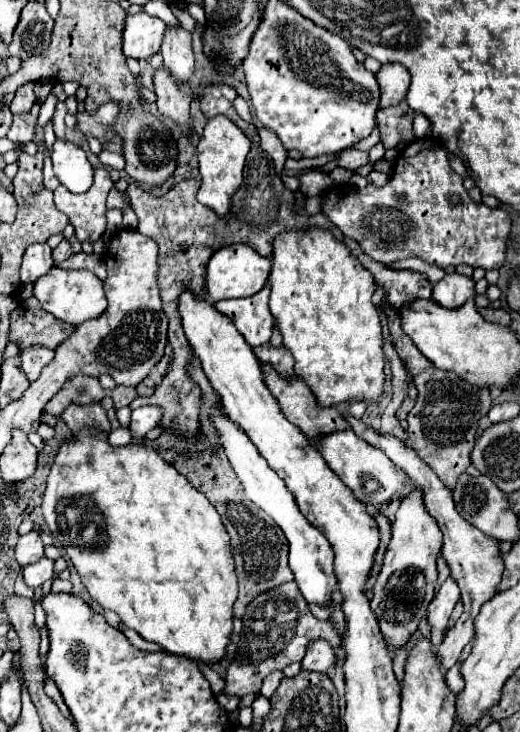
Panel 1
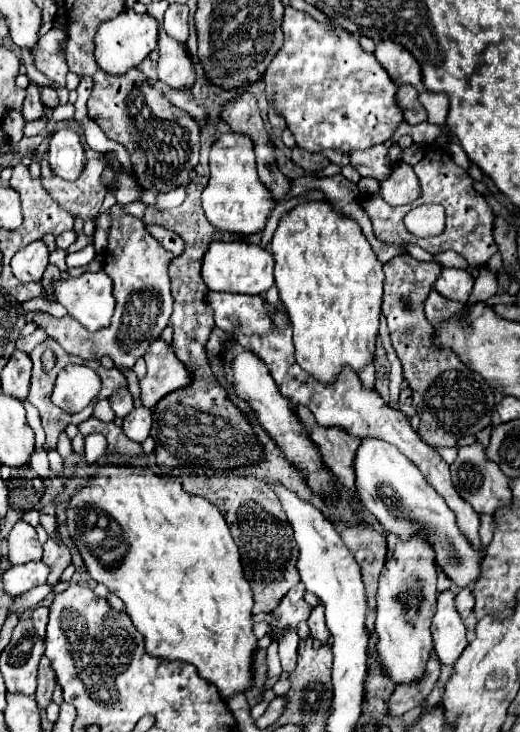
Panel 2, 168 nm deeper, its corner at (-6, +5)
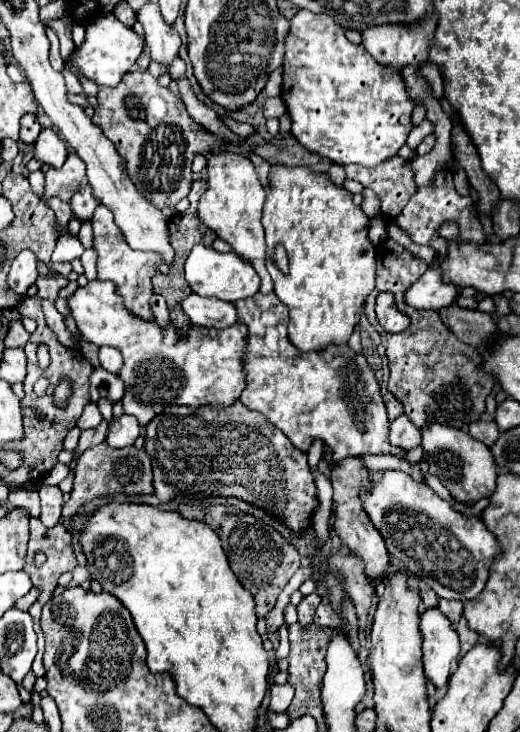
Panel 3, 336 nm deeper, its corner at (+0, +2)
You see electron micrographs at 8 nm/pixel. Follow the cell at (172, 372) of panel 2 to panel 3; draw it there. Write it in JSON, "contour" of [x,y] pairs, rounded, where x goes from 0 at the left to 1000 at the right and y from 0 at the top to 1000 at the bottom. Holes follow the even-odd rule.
{"contour":[[[179,383],[163,393],[148,393],[148,399],[129,413],[152,454],[171,467],[187,473],[217,473],[233,481],[237,503],[225,508],[225,514],[240,522],[240,541],[233,544],[233,552],[240,566],[252,566],[267,574],[267,582],[283,582],[321,555],[363,555],[363,557],[444,555],[448,549],[460,546],[463,536],[475,527],[471,503],[467,503],[467,484],[475,478],[475,445],[463,440],[429,451],[367,445],[367,451],[352,462],[348,456],[340,456],[340,448],[333,443],[325,443],[325,448],[310,448],[298,440],[298,434],[275,437],[267,432],[256,432],[240,421],[237,407],[225,402],[217,385],[194,385],[194,383]]]}

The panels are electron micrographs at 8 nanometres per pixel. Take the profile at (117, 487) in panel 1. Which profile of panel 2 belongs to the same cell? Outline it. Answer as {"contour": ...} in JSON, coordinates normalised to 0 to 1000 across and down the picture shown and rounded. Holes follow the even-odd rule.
{"contour":[[[187,635],[190,638],[190,649],[171,652],[171,663],[148,668],[129,690],[129,728],[140,739],[140,745],[152,750],[163,775],[175,786],[179,794],[202,799],[213,810],[221,810],[237,824],[240,824],[240,835],[252,843],[256,854],[263,857],[263,862],[275,867],[279,873],[279,887],[298,895],[298,898],[317,898],[317,900],[348,900],[360,906],[371,906],[383,917],[387,925],[398,925],[398,930],[406,930],[429,955],[444,952],[456,944],[471,944],[483,933],[483,895],[494,884],[494,870],[487,867],[487,851],[483,851],[483,829],[487,829],[487,813],[483,813],[483,802],[479,794],[467,786],[463,777],[463,761],[460,761],[460,750],[440,728],[437,712],[425,704],[425,698],[417,695],[417,690],[410,690],[406,684],[383,679],[383,676],[367,676],[352,668],[348,657],[333,649],[298,649],[290,643],[290,638],[256,638],[256,635]],[[190,706],[206,706],[206,720],[190,720]]]}

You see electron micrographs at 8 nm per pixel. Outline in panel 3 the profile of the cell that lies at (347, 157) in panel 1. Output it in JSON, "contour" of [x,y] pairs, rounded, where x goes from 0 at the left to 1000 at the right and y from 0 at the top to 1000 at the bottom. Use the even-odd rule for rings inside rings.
{"contour":[[[760,213],[717,232],[702,227],[663,227],[667,243],[694,249],[702,257],[713,257],[733,270],[733,287],[748,295],[771,292],[787,270],[802,262],[802,251],[794,246],[790,221]]]}

